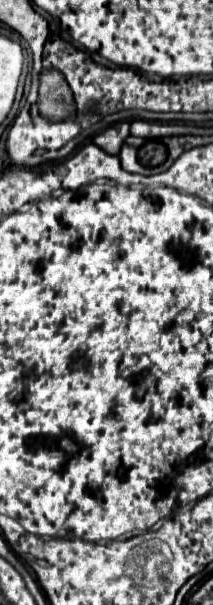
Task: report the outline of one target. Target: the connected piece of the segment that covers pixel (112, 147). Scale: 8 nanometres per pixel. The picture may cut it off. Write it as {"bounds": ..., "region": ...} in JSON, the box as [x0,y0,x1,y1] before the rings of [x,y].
{"bounds":[94,122,130,154],"region":[[[118,122],[118,124],[106,128],[104,132],[100,132],[94,138],[94,144],[98,144],[108,154],[118,154],[120,146],[126,140],[128,134],[130,134],[130,124],[128,122]]]}

